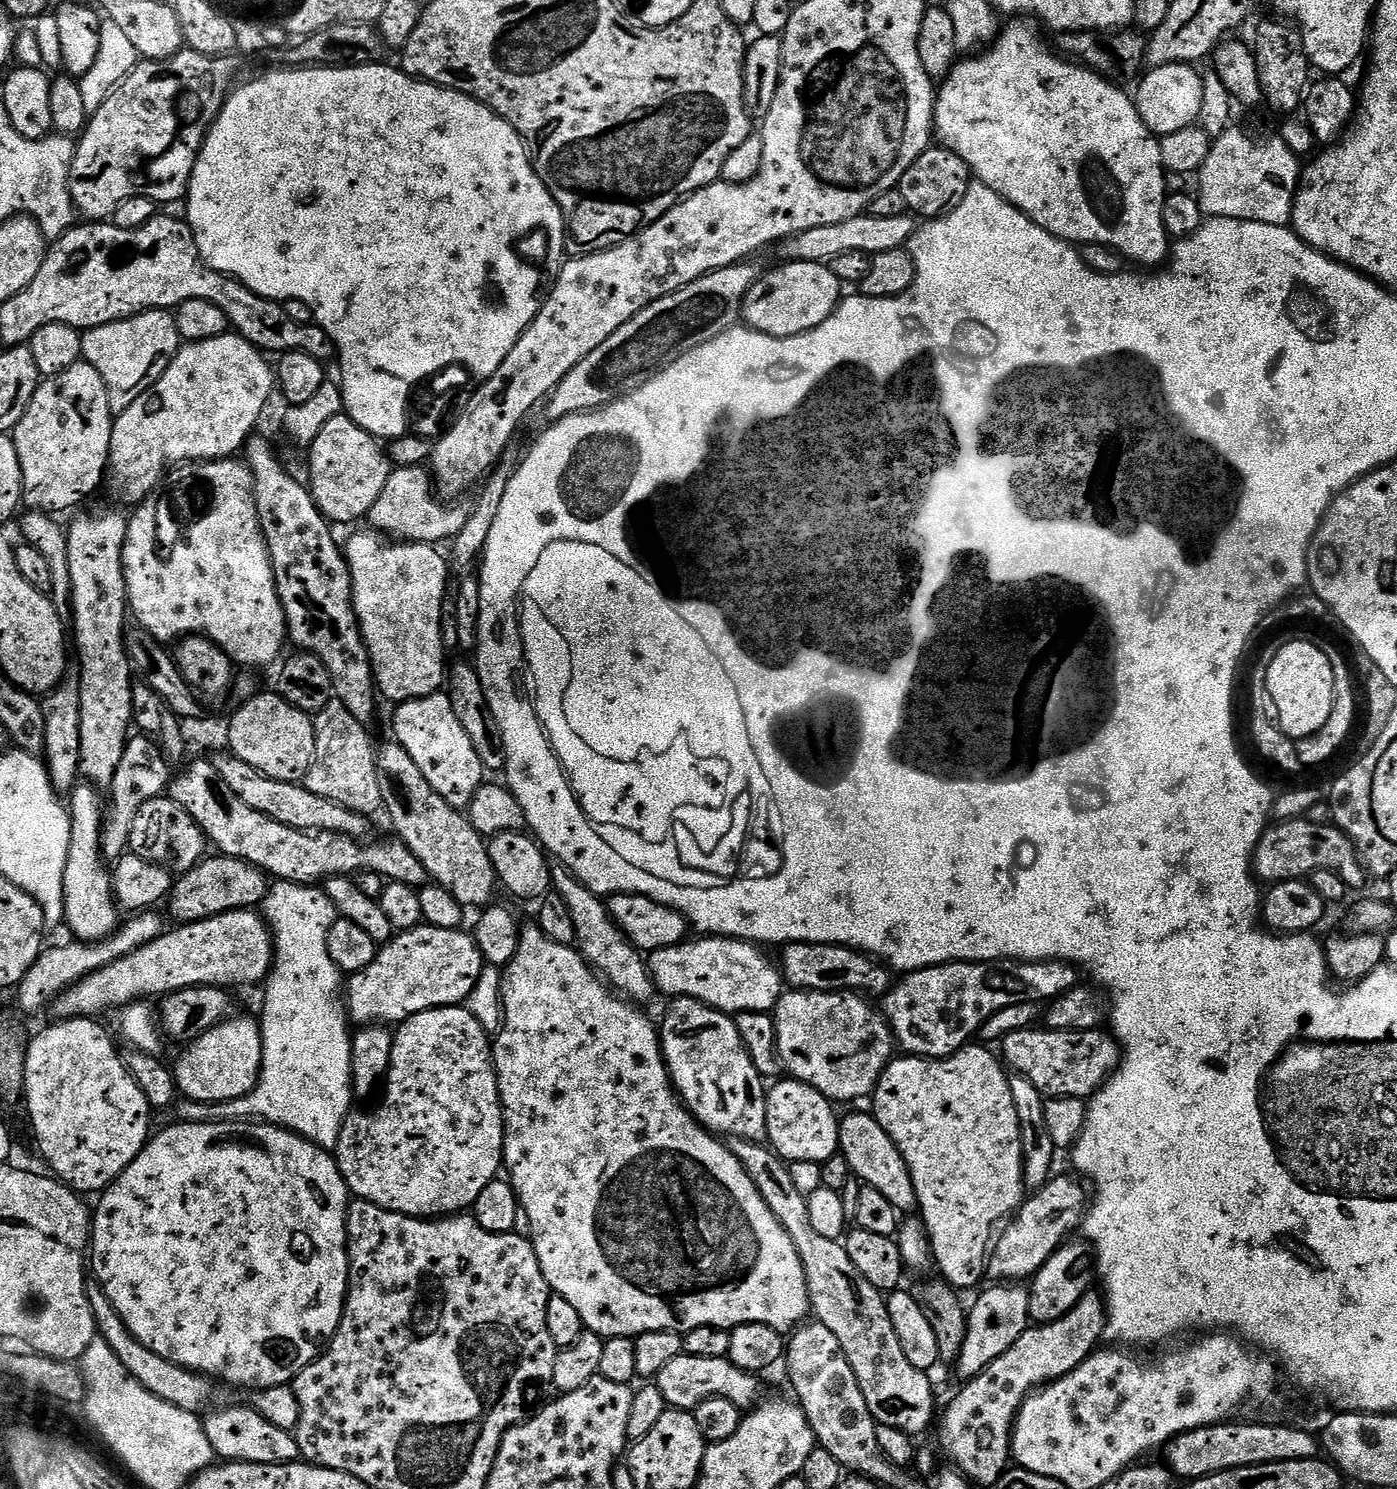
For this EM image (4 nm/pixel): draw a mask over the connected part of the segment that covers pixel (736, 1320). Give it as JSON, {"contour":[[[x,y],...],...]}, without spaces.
{"contour":[[[524,926],[520,930],[520,945],[516,947],[512,961],[509,962],[502,972],[500,981],[500,1002],[502,1005],[502,1023],[499,1032],[495,1033],[494,1043],[492,1044],[492,1062],[496,1066],[496,1081],[500,1087],[500,1108],[504,1111],[504,1158],[503,1167],[508,1168],[506,1173],[507,1179],[510,1181],[512,1188],[516,1191],[516,1198],[520,1206],[523,1219],[528,1219],[528,1228],[530,1239],[532,1241],[532,1249],[536,1251],[538,1262],[542,1266],[542,1274],[546,1278],[549,1289],[555,1295],[566,1298],[566,1302],[570,1302],[570,1306],[574,1306],[574,1310],[578,1310],[578,1318],[582,1318],[585,1329],[589,1332],[596,1332],[601,1338],[611,1338],[613,1336],[626,1336],[635,1338],[646,1334],[647,1332],[675,1332],[683,1334],[694,1330],[695,1328],[722,1328],[731,1330],[737,1328],[739,1324],[761,1324],[762,1326],[770,1326],[775,1332],[788,1334],[797,1326],[805,1323],[810,1316],[810,1305],[808,1302],[808,1287],[806,1286],[806,1278],[802,1270],[802,1262],[798,1258],[798,1250],[794,1250],[794,1242],[790,1242],[790,1238],[786,1234],[786,1230],[782,1230],[782,1226],[778,1222],[778,1218],[774,1218],[774,1214],[770,1210],[770,1206],[766,1206],[766,1202],[762,1202],[762,1198],[758,1194],[758,1190],[754,1186],[754,1182],[750,1182],[750,1178],[744,1172],[744,1167],[738,1162],[738,1158],[732,1153],[731,1147],[724,1148],[719,1139],[713,1133],[705,1130],[689,1113],[686,1111],[683,1103],[678,1099],[672,1081],[668,1079],[668,1065],[664,1063],[664,1054],[658,1028],[655,1023],[651,1024],[642,1013],[639,1007],[633,1006],[627,999],[621,998],[593,969],[587,960],[580,955],[575,947],[559,944],[553,940],[547,940],[543,932],[535,926]]]}

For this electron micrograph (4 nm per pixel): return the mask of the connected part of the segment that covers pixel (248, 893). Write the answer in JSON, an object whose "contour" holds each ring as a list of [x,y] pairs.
{"contour":[[[210,856],[201,859],[199,864],[191,865],[188,871],[173,883],[166,900],[169,912],[167,915],[172,915],[180,924],[193,924],[199,920],[214,918],[223,912],[252,910],[264,903],[270,880],[263,870],[233,856]]]}

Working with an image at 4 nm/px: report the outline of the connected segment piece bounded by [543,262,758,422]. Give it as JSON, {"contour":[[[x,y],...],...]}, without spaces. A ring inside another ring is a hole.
{"contour":[[[752,262],[732,264],[674,290],[674,294],[666,294],[650,302],[650,306],[634,314],[626,326],[618,326],[618,330],[614,330],[598,350],[586,354],[586,358],[582,358],[582,362],[578,362],[578,366],[558,382],[543,405],[545,414],[549,416],[547,419],[555,422],[579,412],[605,408],[634,389],[641,388],[661,368],[682,358],[682,354],[737,327],[742,320],[744,296],[757,278],[758,271]]]}

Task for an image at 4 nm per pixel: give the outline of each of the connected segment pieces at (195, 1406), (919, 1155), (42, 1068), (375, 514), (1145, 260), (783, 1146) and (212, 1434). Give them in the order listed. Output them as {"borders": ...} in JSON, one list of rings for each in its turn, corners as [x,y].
{"borders":[[[[89,1287],[86,1293],[96,1323],[97,1337],[104,1340],[106,1346],[110,1346],[110,1350],[114,1350],[114,1358],[118,1358],[118,1362],[126,1368],[126,1374],[130,1374],[130,1378],[134,1378],[134,1382],[138,1382],[146,1390],[150,1390],[150,1394],[154,1394],[154,1398],[162,1398],[162,1402],[166,1402],[170,1406],[178,1406],[178,1410],[203,1413],[203,1408],[216,1396],[216,1390],[212,1386],[213,1381],[203,1374],[192,1372],[189,1368],[170,1362],[166,1358],[154,1354],[154,1350],[142,1346],[142,1342],[138,1342],[132,1337],[130,1330],[122,1322],[122,1318],[99,1287]]],[[[976,1042],[969,1043],[961,1048],[959,1052],[954,1053],[953,1056],[925,1058],[922,1056],[905,1055],[900,1059],[904,1060],[899,1060],[899,1058],[893,1059],[882,1075],[880,1075],[880,1080],[876,1083],[876,1090],[870,1097],[870,1103],[872,1103],[873,1108],[871,1108],[871,1111],[874,1113],[877,1122],[882,1126],[882,1130],[886,1130],[886,1134],[890,1134],[890,1138],[896,1144],[896,1148],[900,1151],[902,1158],[906,1162],[908,1173],[914,1186],[918,1216],[924,1222],[924,1228],[928,1232],[928,1241],[932,1243],[932,1258],[935,1267],[937,1269],[940,1267],[939,1275],[945,1282],[951,1284],[957,1290],[972,1288],[979,1282],[980,1274],[981,1276],[983,1275],[983,1264],[990,1251],[990,1245],[993,1243],[994,1233],[997,1231],[996,1223],[1003,1216],[1011,1217],[1016,1209],[1020,1207],[1026,1196],[1024,1166],[1020,1150],[1018,1110],[1014,1110],[1014,1098],[1010,1098],[1010,1086],[1008,1085],[1006,1068],[998,1059],[997,1053],[995,1056],[992,1050]]],[[[77,1018],[74,1020],[52,1022],[49,1028],[42,1029],[36,1037],[33,1035],[29,1039],[28,1052],[24,1055],[22,1104],[23,1107],[28,1107],[28,1120],[32,1123],[32,1136],[36,1139],[36,1144],[40,1147],[40,1152],[44,1155],[45,1162],[52,1167],[50,1169],[51,1175],[77,1194],[85,1194],[84,1192],[103,1193],[108,1185],[113,1184],[126,1171],[130,1166],[130,1162],[134,1162],[134,1158],[142,1151],[150,1136],[150,1131],[148,1132],[150,1105],[146,1102],[146,1094],[142,1094],[142,1090],[138,1090],[134,1078],[129,1074],[128,1068],[124,1065],[121,1053],[116,1053],[116,1048],[112,1045],[111,1038],[104,1033],[103,1026],[96,1023],[100,1022],[92,1018]]],[[[393,467],[382,494],[378,494],[378,502],[374,502],[366,520],[367,523],[373,524],[371,527],[379,535],[393,541],[436,546],[441,543],[439,540],[448,542],[455,538],[462,530],[462,526],[466,526],[469,514],[467,507],[459,508],[456,505],[459,503],[448,502],[444,503],[448,505],[444,505],[439,502],[444,503],[438,499],[434,491],[434,480],[427,467]]],[[[1016,18],[1005,23],[999,31],[999,36],[990,44],[990,50],[985,56],[972,54],[967,58],[957,59],[948,75],[939,81],[936,92],[936,106],[934,109],[934,136],[943,147],[948,148],[966,162],[966,166],[972,171],[973,177],[979,183],[994,190],[1003,200],[1013,204],[1020,212],[1026,213],[1032,221],[1042,230],[1046,230],[1051,236],[1060,240],[1066,240],[1076,246],[1086,244],[1104,244],[1112,248],[1125,261],[1136,264],[1145,264],[1145,269],[1152,270],[1163,265],[1170,255],[1170,237],[1163,228],[1162,208],[1166,197],[1164,177],[1166,169],[1160,153],[1160,142],[1155,132],[1152,132],[1142,122],[1142,118],[1136,109],[1135,99],[1124,93],[1123,87],[1117,86],[1105,76],[1099,76],[1092,69],[1083,64],[1073,64],[1065,60],[1063,55],[1054,53],[1048,49],[1048,44],[1031,28],[1023,19]]],[[[777,1079],[777,1084],[772,1089],[769,1087],[764,1097],[767,1143],[785,1162],[825,1164],[840,1151],[840,1120],[832,1109],[833,1101],[800,1080],[783,1079]]],[[[232,1406],[230,1408],[224,1408],[222,1410],[216,1411],[212,1420],[205,1419],[203,1421],[204,1431],[208,1434],[208,1441],[210,1442],[210,1446],[212,1447],[213,1453],[219,1457],[221,1461],[224,1462],[239,1462],[241,1464],[291,1464],[293,1461],[300,1456],[300,1451],[298,1450],[298,1446],[296,1445],[295,1435],[283,1432],[281,1428],[271,1426],[261,1415],[258,1415],[256,1410],[250,1406]]]]}

